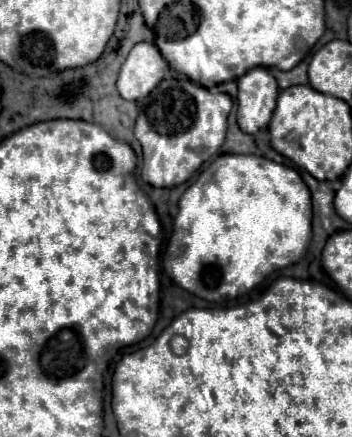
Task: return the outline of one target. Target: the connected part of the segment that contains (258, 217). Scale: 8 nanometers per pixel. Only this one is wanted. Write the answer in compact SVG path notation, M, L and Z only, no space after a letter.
M218 155L178 201L174 231L164 253L164 271L182 289L206 299L236 299L260 285L272 271L296 263L312 237L310 189L302 177L286 165L260 155Z

